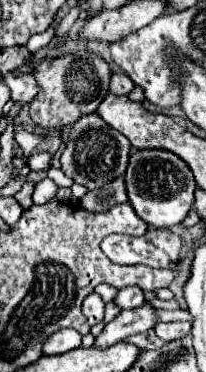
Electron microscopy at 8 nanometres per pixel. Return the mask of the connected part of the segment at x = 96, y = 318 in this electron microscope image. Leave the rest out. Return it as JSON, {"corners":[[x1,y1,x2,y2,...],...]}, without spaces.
{"corners":[[90,294,82,304,82,312,88,318,90,326,102,322,104,320,104,300,98,294]]}

